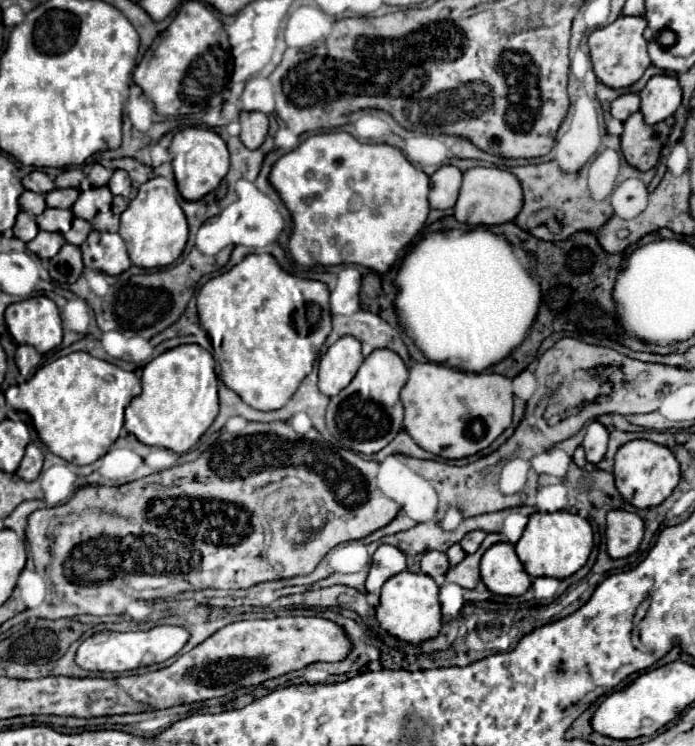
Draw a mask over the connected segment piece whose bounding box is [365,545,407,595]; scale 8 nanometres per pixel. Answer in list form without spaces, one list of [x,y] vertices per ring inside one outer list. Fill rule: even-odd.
[[[379,545],[379,549],[373,553],[373,561],[371,561],[371,569],[369,569],[369,577],[367,577],[367,591],[379,595],[383,583],[405,571],[407,569],[407,557],[401,549],[393,547],[393,545]]]

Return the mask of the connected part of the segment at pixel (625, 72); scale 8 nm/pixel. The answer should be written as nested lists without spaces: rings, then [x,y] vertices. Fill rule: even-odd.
[[[621,15],[611,25],[595,29],[589,35],[589,51],[591,51],[593,69],[597,79],[603,85],[611,89],[625,89],[643,77],[645,69],[651,65],[651,59],[647,55],[647,41],[643,37],[645,29],[647,29],[647,21],[643,17]]]

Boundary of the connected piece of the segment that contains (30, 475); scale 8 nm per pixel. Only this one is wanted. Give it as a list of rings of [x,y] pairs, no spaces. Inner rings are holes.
[[[29,443],[25,457],[17,469],[17,475],[21,475],[21,479],[25,481],[35,481],[41,475],[43,469],[43,452],[35,443]]]

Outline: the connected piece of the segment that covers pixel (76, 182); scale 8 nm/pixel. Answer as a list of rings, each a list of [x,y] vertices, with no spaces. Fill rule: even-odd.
[[[65,169],[63,173],[59,173],[55,177],[55,186],[56,188],[75,188],[79,189],[81,183],[87,179],[81,169]]]

